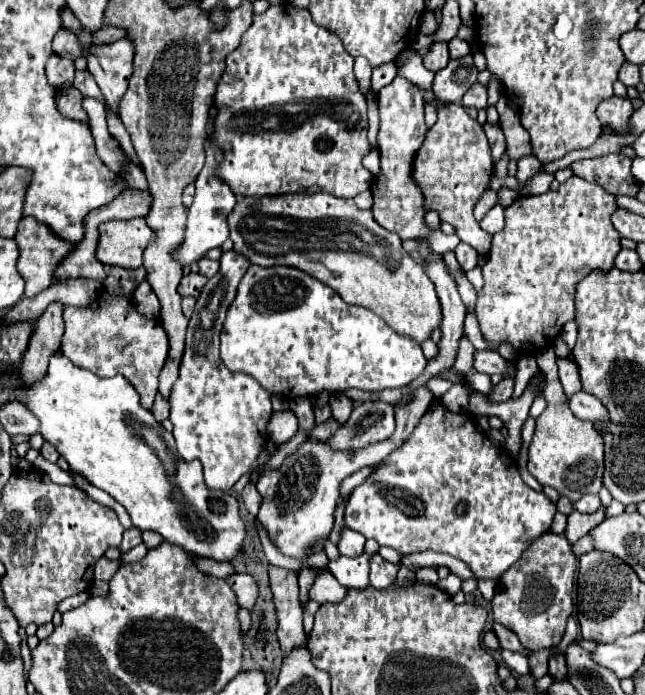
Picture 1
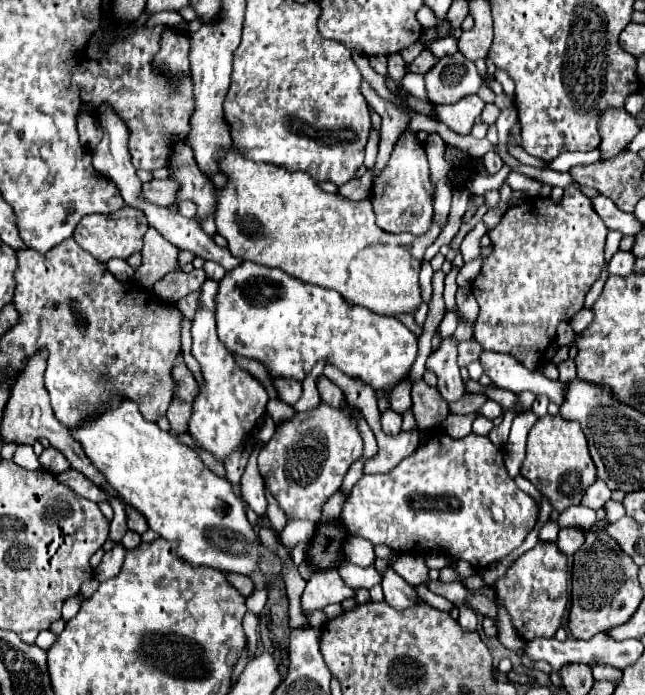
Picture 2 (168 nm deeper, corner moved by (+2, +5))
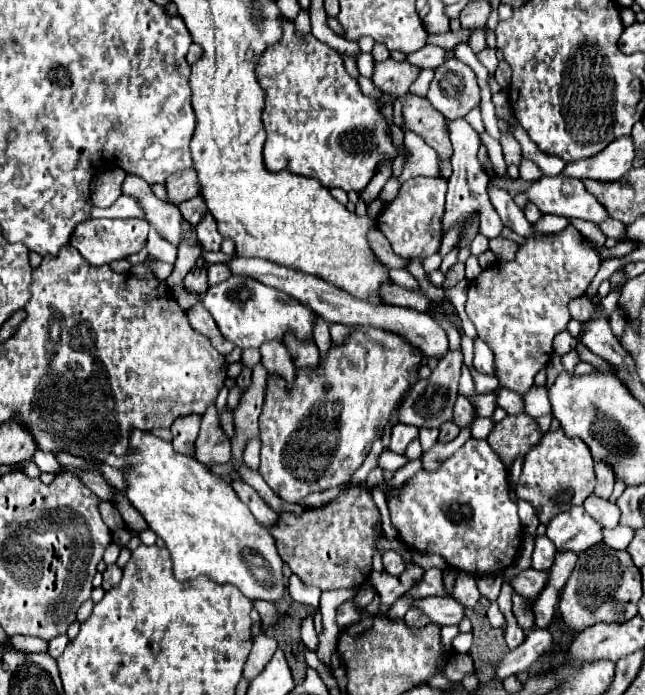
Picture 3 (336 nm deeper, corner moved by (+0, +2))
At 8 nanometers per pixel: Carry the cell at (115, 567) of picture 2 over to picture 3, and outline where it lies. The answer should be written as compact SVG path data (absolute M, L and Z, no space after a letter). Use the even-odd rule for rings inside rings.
M114 563L114 565L108 565L108 567L106 567L106 571L104 571L102 575L104 575L102 589L106 591L106 589L110 589L110 587L114 587L114 585L118 585L118 583L120 583L120 579L122 579L122 569Z

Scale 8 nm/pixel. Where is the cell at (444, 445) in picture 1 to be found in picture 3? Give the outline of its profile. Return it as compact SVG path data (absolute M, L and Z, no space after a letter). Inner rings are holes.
M470 437L436 471L418 471L386 497L398 539L418 553L436 553L458 571L500 573L514 563L522 543L518 507L508 491L504 463L486 439Z

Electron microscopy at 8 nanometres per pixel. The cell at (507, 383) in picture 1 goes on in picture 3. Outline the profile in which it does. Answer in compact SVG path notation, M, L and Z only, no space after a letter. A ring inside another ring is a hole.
M450 419L440 427L440 441L452 441L460 433L460 427Z

